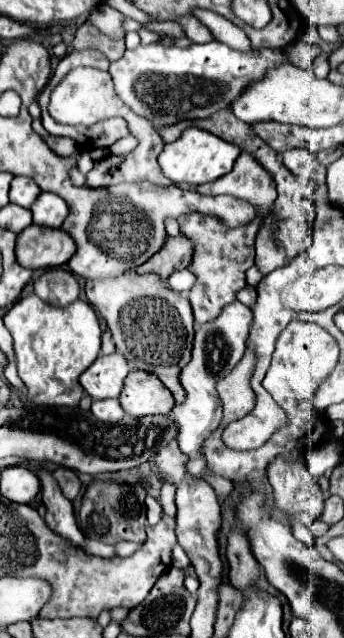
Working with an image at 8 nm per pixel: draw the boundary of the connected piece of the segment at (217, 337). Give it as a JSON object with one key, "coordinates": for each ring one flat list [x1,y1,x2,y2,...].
{"coordinates":[[236,301,224,307,218,319,204,323,196,329,192,361,180,373,180,383,186,389,186,401,174,407,174,417,176,423,180,425,178,445,180,451,186,453,188,457,198,455,202,451,204,441,212,435,212,431,222,421,222,403,216,391,216,381,220,377,226,377,236,367,236,363,240,363,240,359,244,357,250,323,252,323,252,311]]}

